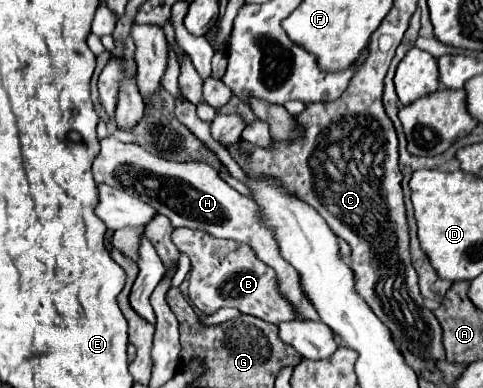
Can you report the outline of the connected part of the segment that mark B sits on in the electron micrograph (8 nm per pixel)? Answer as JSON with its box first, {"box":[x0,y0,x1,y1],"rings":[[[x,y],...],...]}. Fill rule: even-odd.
{"box":[173,228,295,324],"rings":[[[175,228],[173,230],[175,246],[189,256],[191,272],[189,272],[189,298],[195,308],[203,314],[213,314],[219,308],[233,306],[243,314],[257,316],[261,320],[281,324],[295,320],[295,312],[291,304],[277,290],[275,270],[257,258],[253,248],[247,244],[239,244],[233,240],[219,240],[201,230],[191,228]]]}

